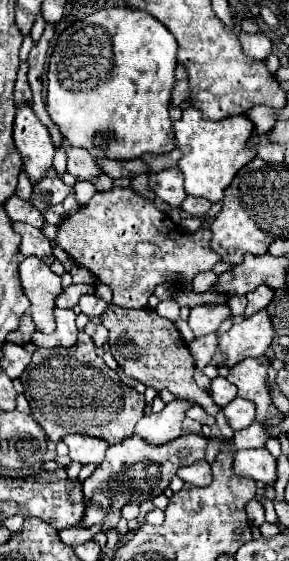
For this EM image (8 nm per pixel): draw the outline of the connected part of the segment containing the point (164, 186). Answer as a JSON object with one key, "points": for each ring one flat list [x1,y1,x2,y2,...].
{"points":[[167,168,163,172,149,174,149,186,157,198,175,208,179,208,187,196,183,190,183,176,177,168]]}

